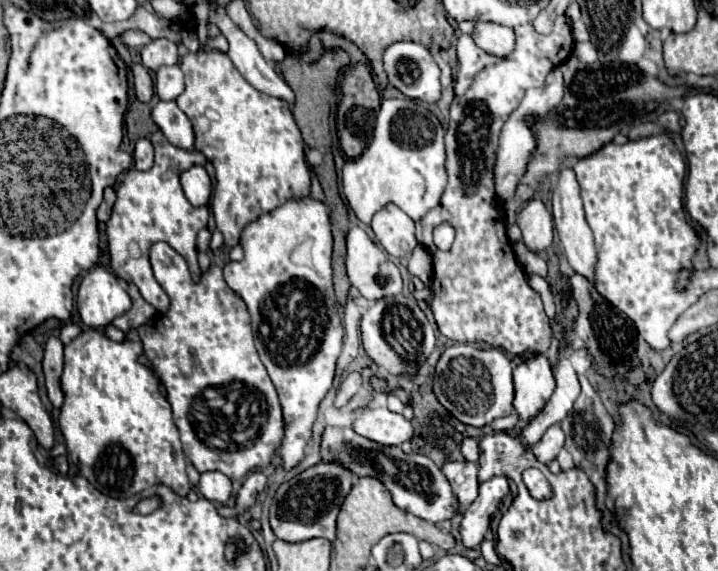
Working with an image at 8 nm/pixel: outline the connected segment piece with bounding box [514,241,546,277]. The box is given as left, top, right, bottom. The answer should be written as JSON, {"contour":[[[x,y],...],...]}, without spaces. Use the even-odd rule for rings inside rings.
{"contour":[[[522,241],[514,243],[514,255],[526,273],[536,273],[540,277],[546,277],[546,263],[538,257],[538,253],[530,251]]]}

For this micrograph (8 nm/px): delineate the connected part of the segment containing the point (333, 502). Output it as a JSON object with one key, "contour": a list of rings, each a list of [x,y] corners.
{"contour":[[[318,463],[294,479],[282,483],[270,505],[270,527],[274,535],[288,543],[300,543],[314,537],[334,541],[336,515],[352,483],[354,475],[350,475],[350,471],[342,471],[342,467],[334,467],[332,463]]]}

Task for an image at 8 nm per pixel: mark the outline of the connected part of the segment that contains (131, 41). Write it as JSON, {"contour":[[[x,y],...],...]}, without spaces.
{"contour":[[[126,31],[120,37],[128,47],[140,47],[140,45],[146,45],[150,41],[150,37],[146,33],[140,33],[140,31]]]}

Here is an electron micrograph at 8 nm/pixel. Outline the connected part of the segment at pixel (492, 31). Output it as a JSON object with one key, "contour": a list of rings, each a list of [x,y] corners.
{"contour":[[[478,21],[472,37],[478,47],[496,57],[507,57],[515,47],[513,29],[490,21]]]}

